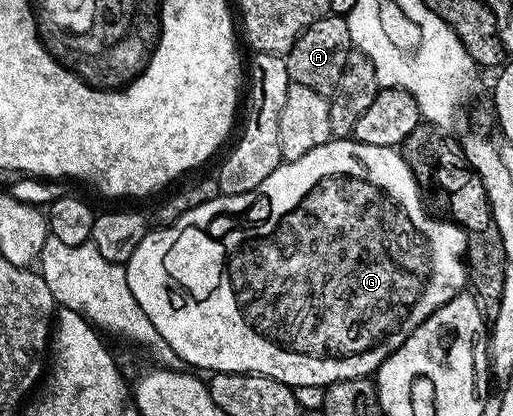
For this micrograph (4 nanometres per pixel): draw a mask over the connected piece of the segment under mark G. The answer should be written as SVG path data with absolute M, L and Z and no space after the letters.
M354 137L337 138L313 148L313 152L301 156L301 160L280 162L277 169L269 172L269 176L265 176L265 180L261 180L261 184L253 188L253 192L224 194L185 212L185 216L181 216L169 226L152 229L141 240L141 244L137 244L137 252L133 252L133 256L125 264L129 290L133 292L141 312L149 316L153 328L157 328L169 348L173 348L180 363L196 371L264 374L292 388L326 388L341 380L366 378L374 375L379 365L394 350L401 348L401 344L405 344L411 333L428 316L437 312L437 308L453 300L453 296L464 293L469 282L465 261L469 241L467 231L450 220L434 218L433 215L427 214L422 197L424 198L424 195L421 193L419 182L398 149L361 144L356 142Z

